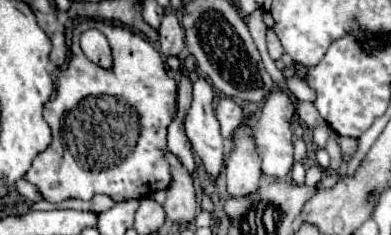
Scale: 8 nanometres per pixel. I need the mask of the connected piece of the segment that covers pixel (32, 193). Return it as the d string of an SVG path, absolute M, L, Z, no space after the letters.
M19 180L17 190L19 190L27 200L31 200L31 202L39 202L39 200L41 200L41 194L39 194L37 186L33 186L33 184L27 182L27 180Z

